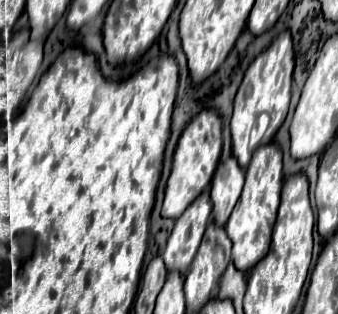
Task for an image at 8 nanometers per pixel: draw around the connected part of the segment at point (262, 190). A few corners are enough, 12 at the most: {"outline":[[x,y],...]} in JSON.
{"outline":[[259,145],[225,225],[233,263],[249,271],[269,249],[281,149]]}

